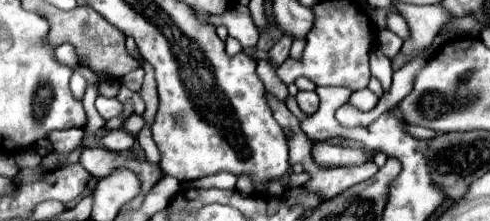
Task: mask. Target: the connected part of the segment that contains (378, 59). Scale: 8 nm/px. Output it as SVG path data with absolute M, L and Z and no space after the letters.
M379 49L371 52L369 60L371 74L380 81L383 91L386 93L392 84L391 60L385 57Z

